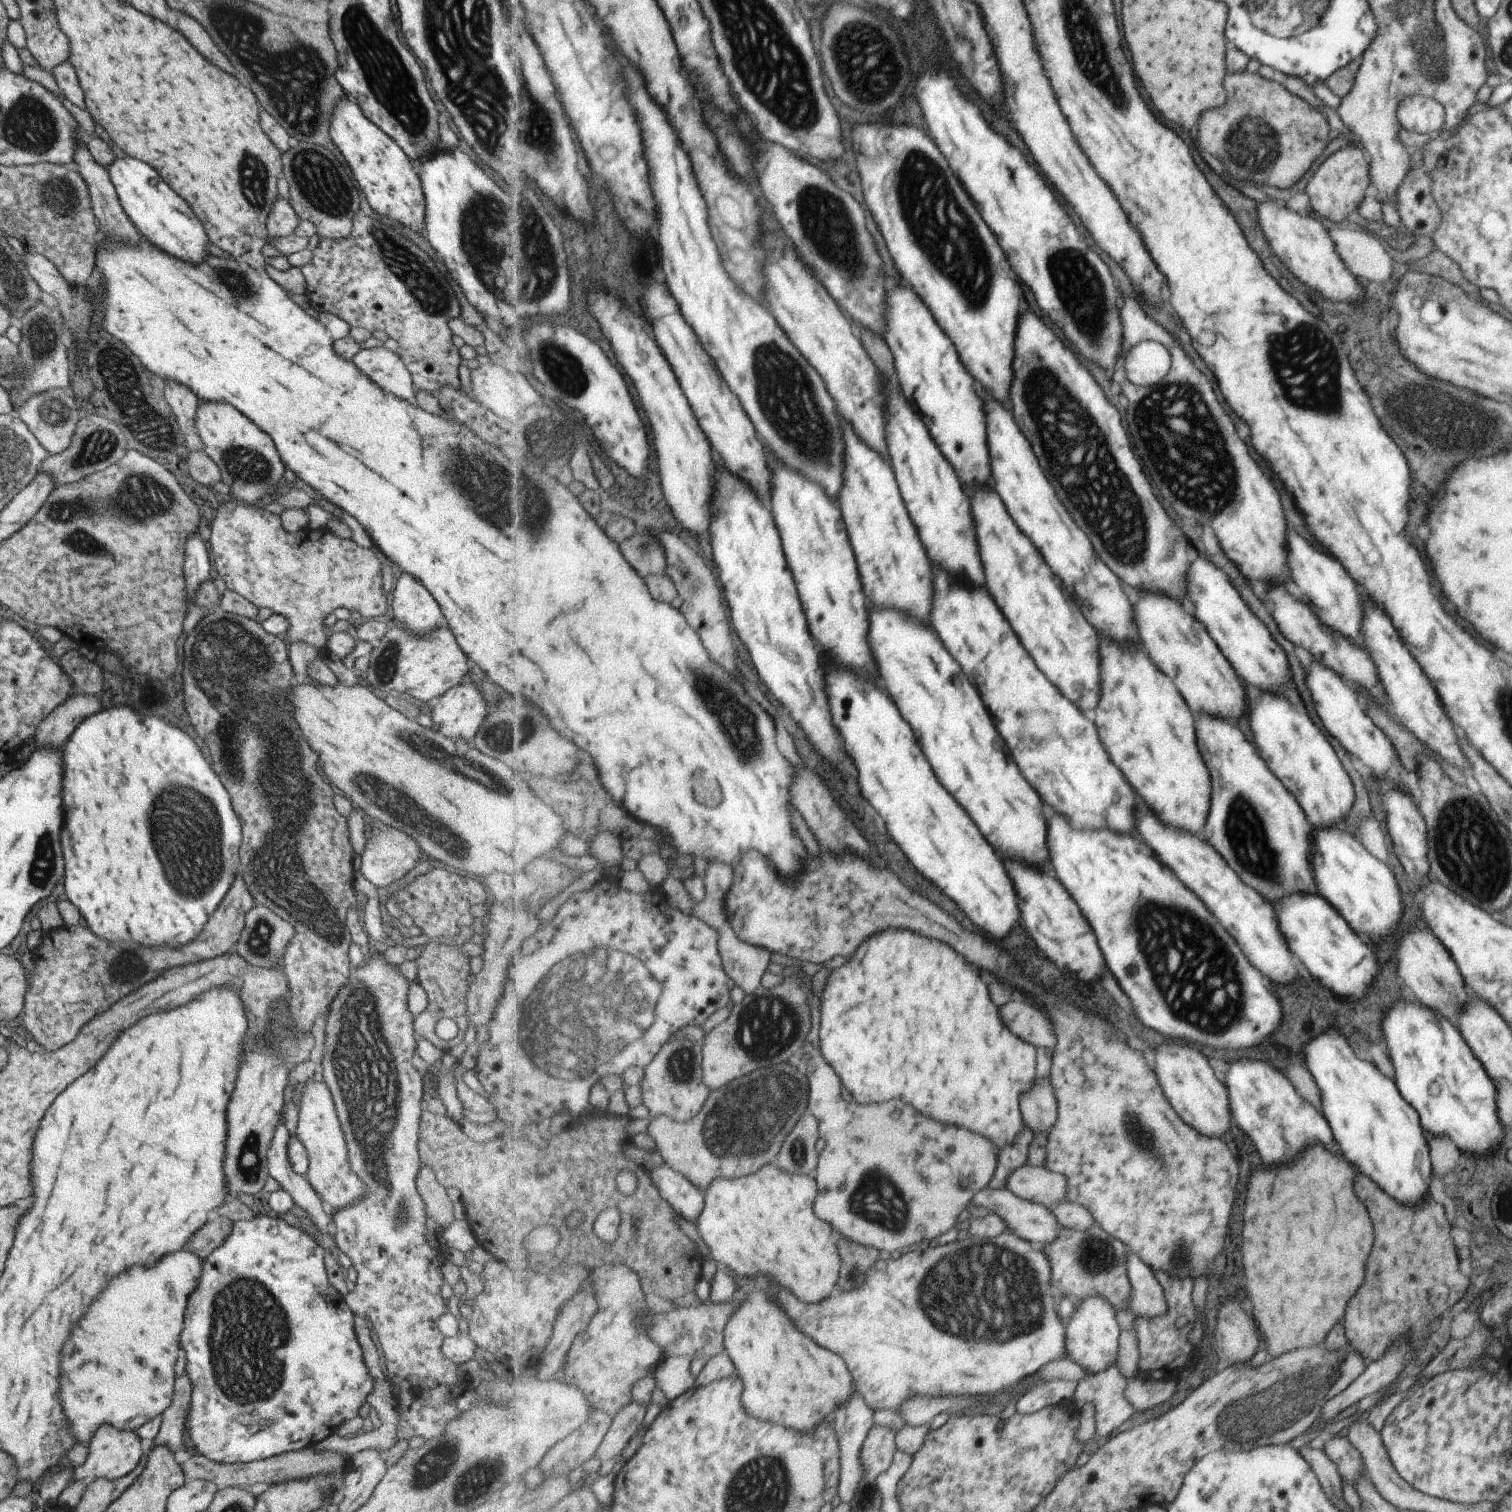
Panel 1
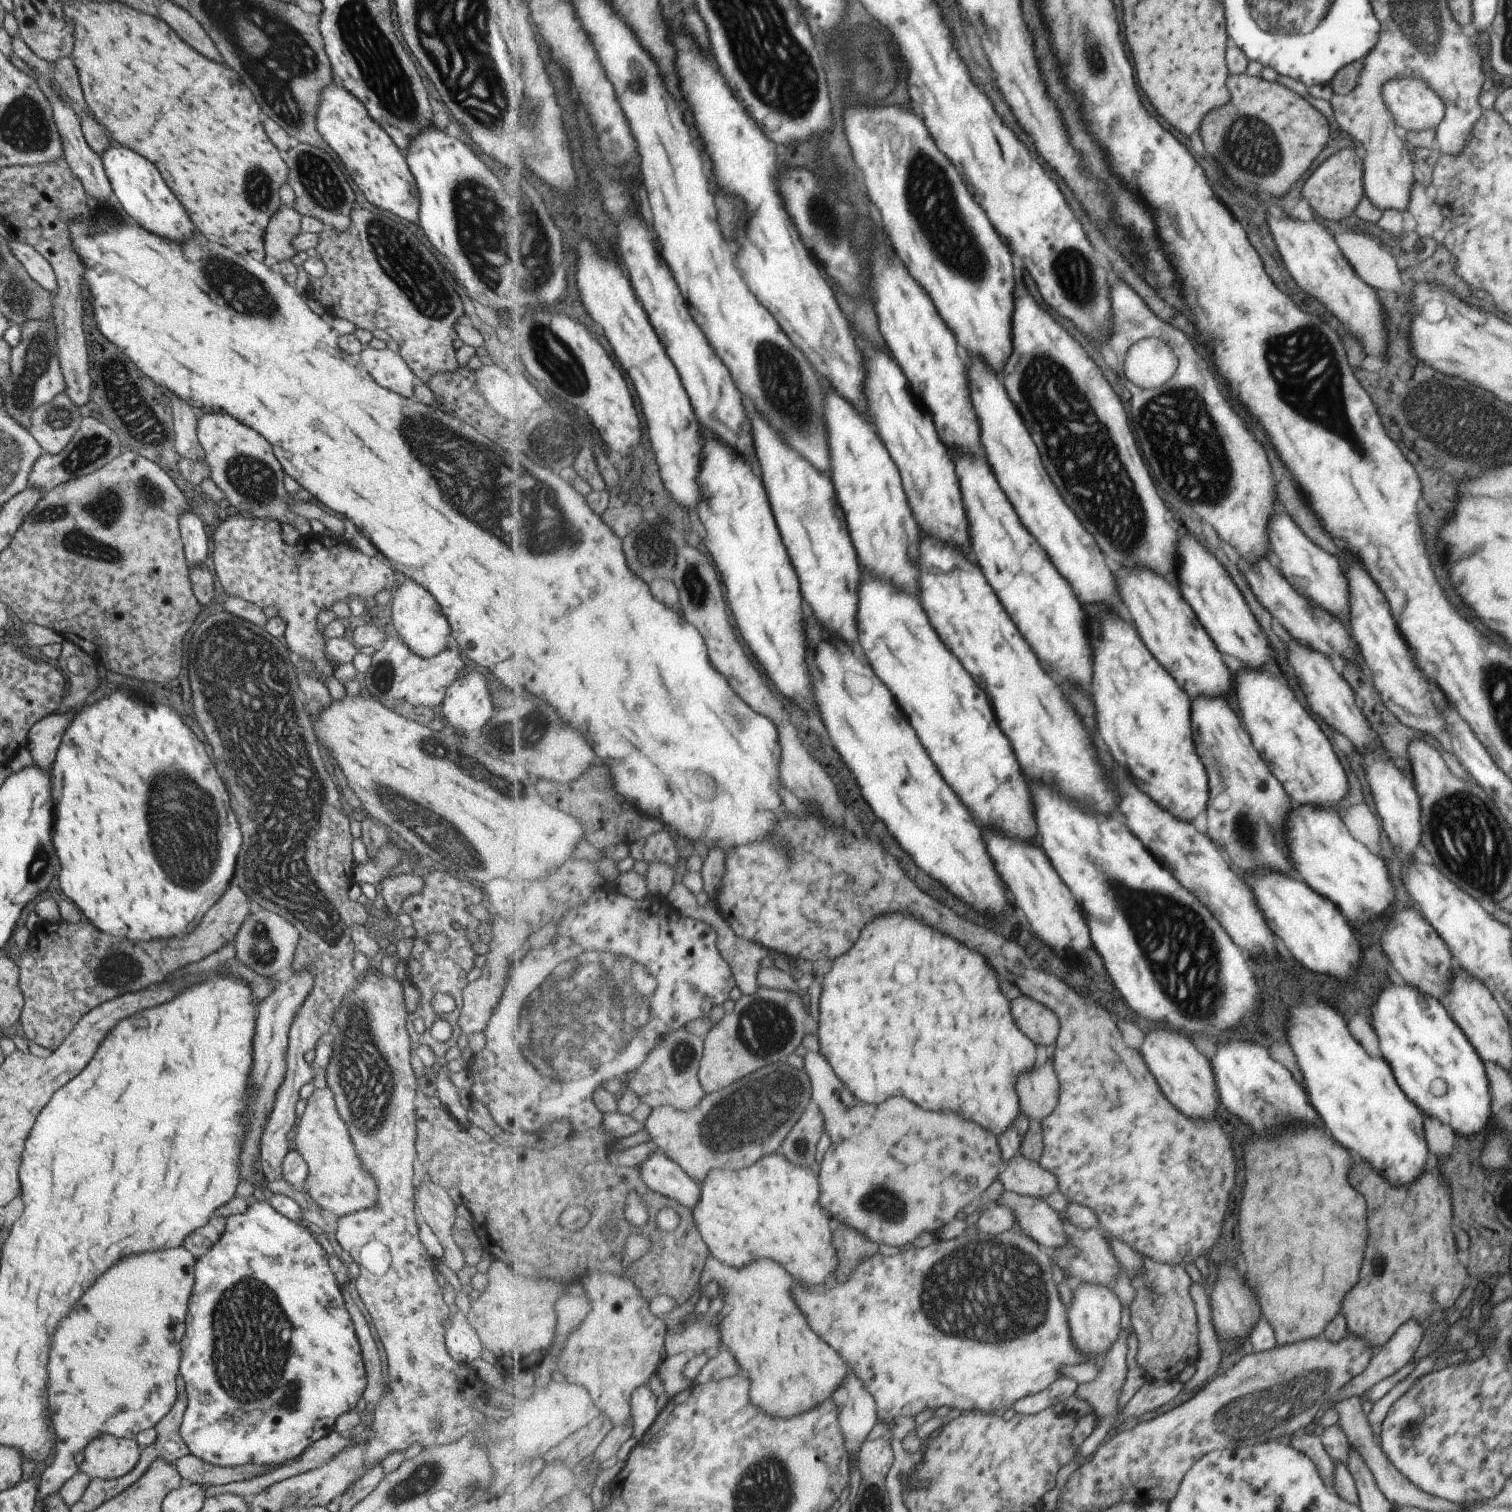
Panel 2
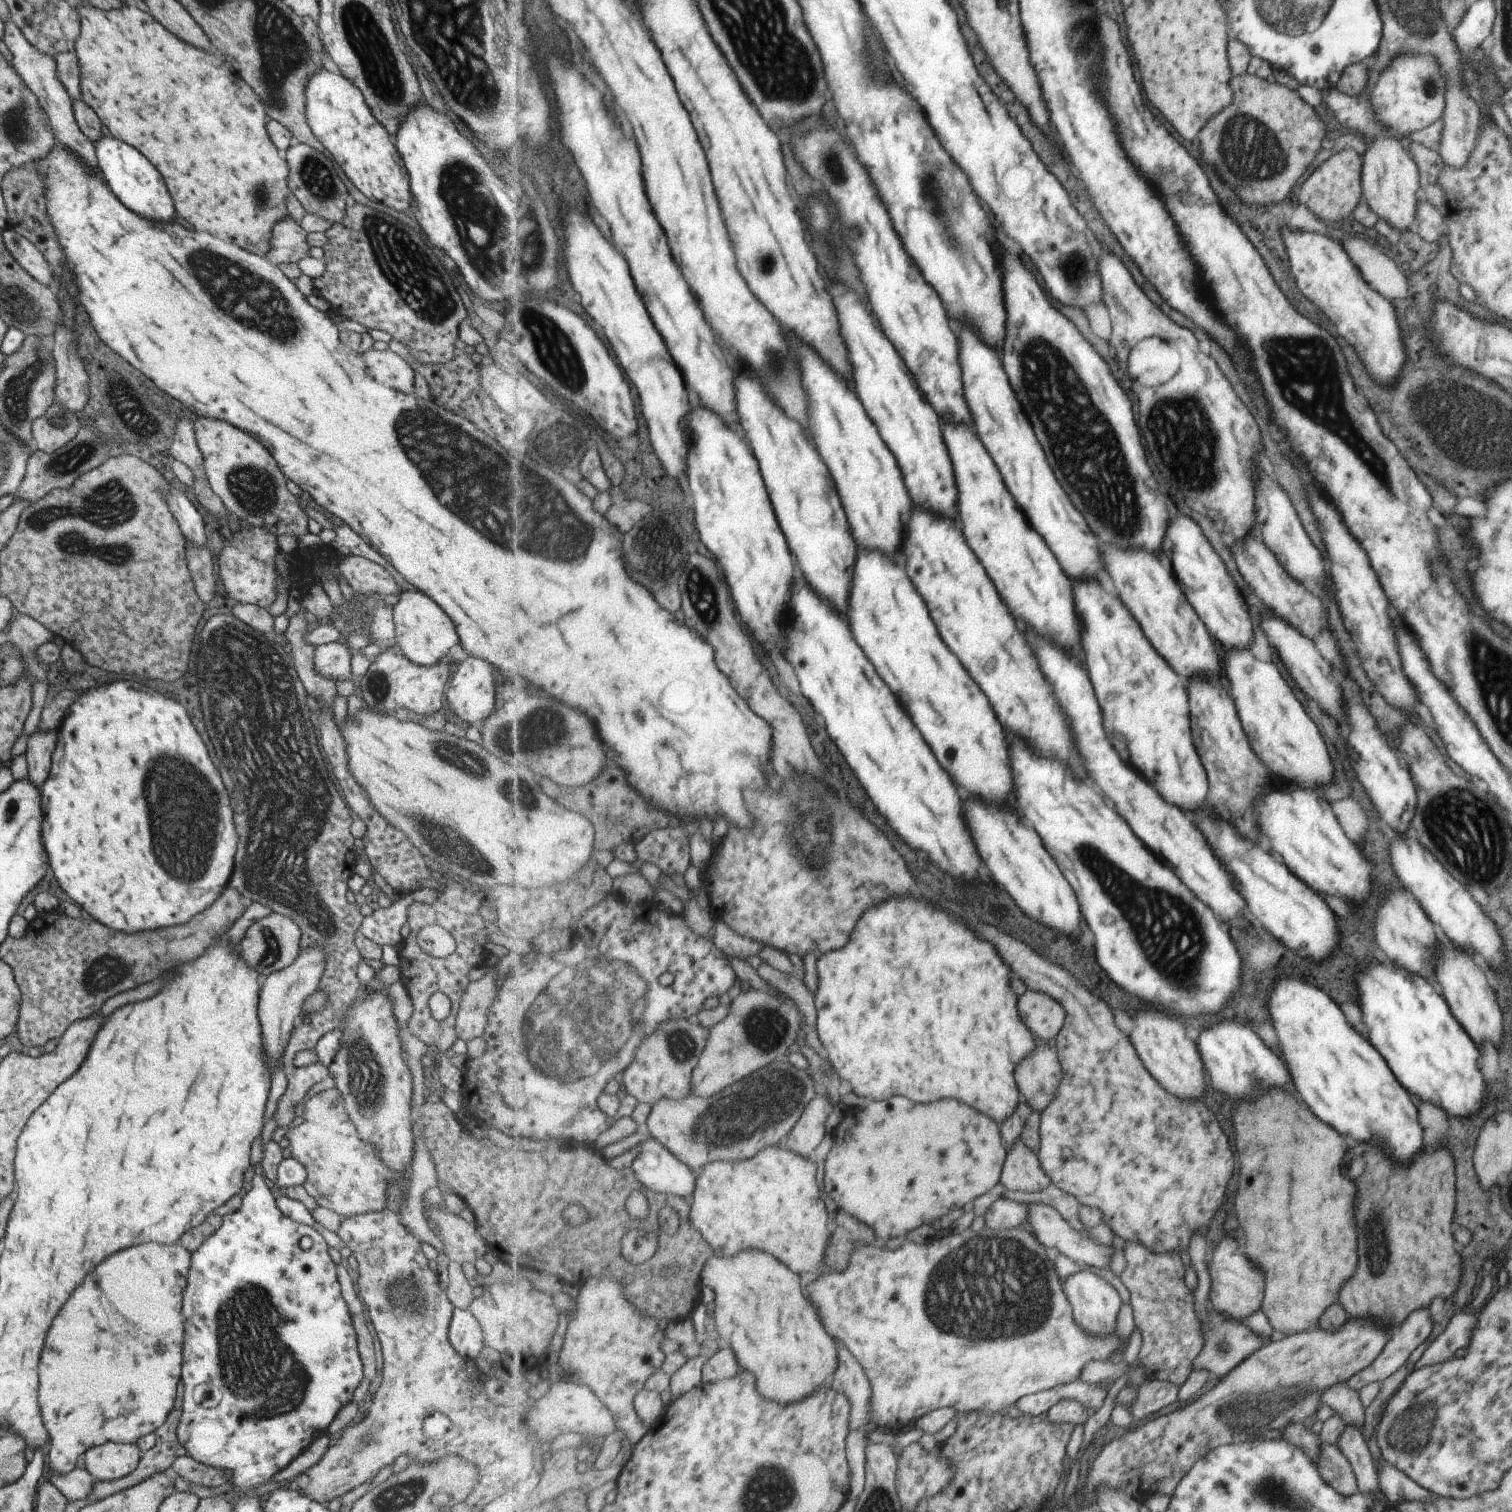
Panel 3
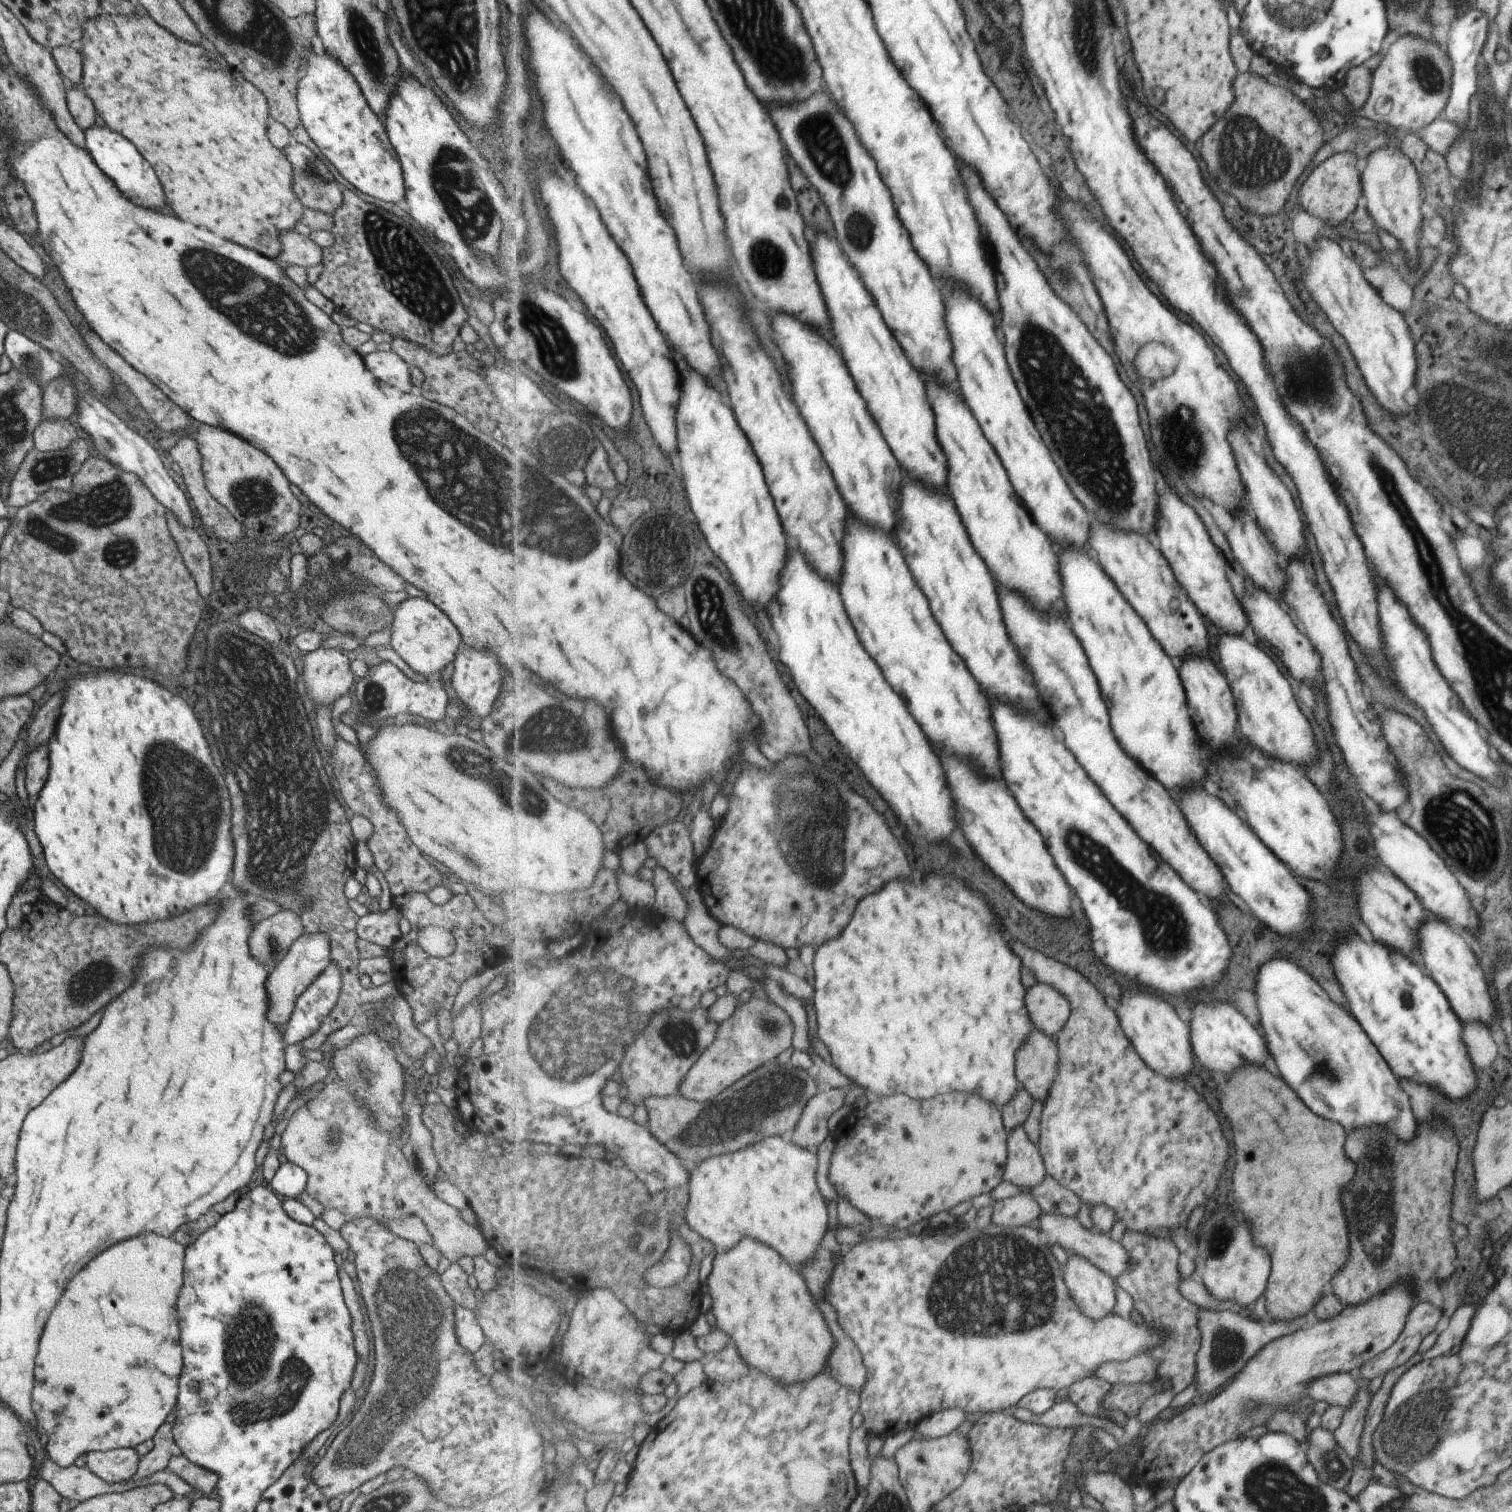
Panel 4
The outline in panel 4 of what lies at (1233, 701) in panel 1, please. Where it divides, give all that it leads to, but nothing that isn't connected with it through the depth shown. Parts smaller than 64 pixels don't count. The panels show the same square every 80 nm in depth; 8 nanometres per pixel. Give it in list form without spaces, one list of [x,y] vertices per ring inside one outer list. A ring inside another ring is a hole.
[[[1097,528],[1091,534],[1091,550],[1099,554],[1099,562],[1103,562],[1103,566],[1107,566],[1107,574],[1119,582],[1119,590],[1131,598],[1135,610],[1147,618],[1147,626],[1151,626],[1155,638],[1163,642],[1163,648],[1171,658],[1185,658],[1187,654],[1203,654],[1207,650],[1209,642],[1203,618],[1175,582],[1175,574],[1165,556],[1145,536]]]

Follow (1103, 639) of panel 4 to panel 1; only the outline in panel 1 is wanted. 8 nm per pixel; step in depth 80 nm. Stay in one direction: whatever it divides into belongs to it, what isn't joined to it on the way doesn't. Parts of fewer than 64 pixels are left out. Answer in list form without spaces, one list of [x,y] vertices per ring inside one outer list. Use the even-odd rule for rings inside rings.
[[[1107,642],[1103,648],[1103,706],[1097,710],[1099,736],[1107,742],[1111,758],[1127,774],[1127,780],[1139,790],[1147,806],[1167,824],[1189,834],[1195,834],[1203,828],[1205,816],[1209,812],[1209,776],[1203,766],[1203,760],[1197,752],[1193,716],[1181,696],[1175,690],[1175,684],[1165,676],[1143,650],[1129,646],[1119,646]]]

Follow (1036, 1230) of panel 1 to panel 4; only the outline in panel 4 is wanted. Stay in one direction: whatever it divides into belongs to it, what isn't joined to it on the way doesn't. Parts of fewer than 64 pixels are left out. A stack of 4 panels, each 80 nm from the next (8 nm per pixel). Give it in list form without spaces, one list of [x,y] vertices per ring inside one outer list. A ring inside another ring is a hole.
[[[1041,1213],[1039,1220],[1036,1222],[1041,1233],[1048,1238],[1049,1246],[1058,1244],[1068,1255],[1071,1253],[1086,1259],[1089,1259],[1097,1266],[1101,1267],[1107,1274],[1110,1274],[1115,1280],[1130,1267],[1130,1254],[1122,1245],[1121,1241],[1111,1240],[1109,1234],[1099,1234],[1099,1230],[1087,1230],[1081,1226],[1079,1219],[1068,1217],[1060,1213]]]

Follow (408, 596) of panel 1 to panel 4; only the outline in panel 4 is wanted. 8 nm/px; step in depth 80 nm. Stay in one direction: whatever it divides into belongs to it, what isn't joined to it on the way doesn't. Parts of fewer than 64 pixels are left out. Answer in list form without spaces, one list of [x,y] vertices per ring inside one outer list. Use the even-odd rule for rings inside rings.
[[[425,596],[408,597],[392,610],[390,644],[387,647],[392,648],[412,671],[423,674],[425,678],[438,675],[453,660],[461,641],[458,630],[447,615]]]

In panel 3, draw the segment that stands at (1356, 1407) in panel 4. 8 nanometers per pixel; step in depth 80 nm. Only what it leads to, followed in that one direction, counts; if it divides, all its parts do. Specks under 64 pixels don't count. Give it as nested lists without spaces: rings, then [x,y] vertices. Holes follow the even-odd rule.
[[[1344,1427],[1336,1447],[1347,1459],[1350,1469],[1356,1478],[1356,1492],[1370,1494],[1378,1490],[1376,1470],[1372,1458],[1361,1436],[1361,1429]]]

